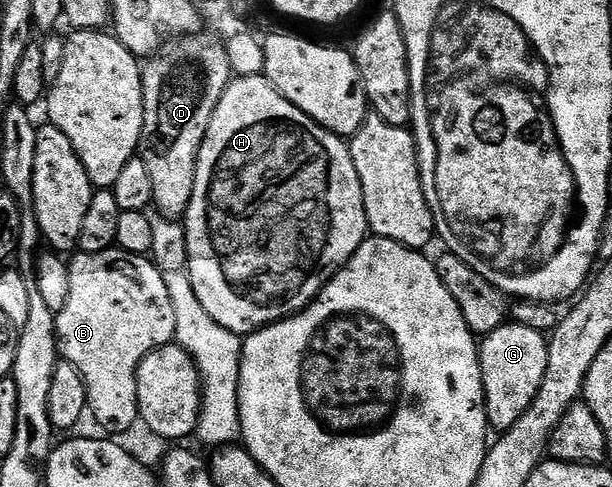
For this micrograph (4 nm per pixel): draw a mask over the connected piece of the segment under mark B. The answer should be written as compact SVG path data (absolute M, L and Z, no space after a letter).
M108 249L93 254L77 253L72 256L71 262L68 264L70 273L70 292L67 295L66 304L63 309L56 312L57 321L57 349L60 358L64 362L75 365L75 369L79 369L79 373L83 377L83 385L87 393L87 411L93 419L102 427L102 432L108 433L113 437L121 437L124 431L129 431L133 426L138 426L139 412L137 410L137 370L143 361L143 357L147 357L155 349L170 346L174 342L177 330L175 329L175 309L171 305L171 297L167 293L167 285L165 284L165 276L162 271L156 267L152 259L144 255L132 255L131 252L125 252L120 249Z

